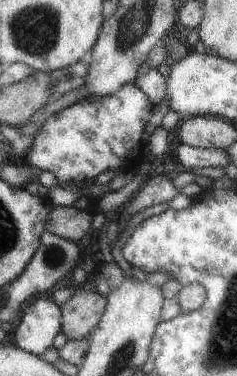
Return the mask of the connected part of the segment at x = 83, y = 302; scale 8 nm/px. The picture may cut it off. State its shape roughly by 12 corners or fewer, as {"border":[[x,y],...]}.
{"border":[[78,291],[61,309],[61,333],[88,337],[99,324],[106,298]]}

